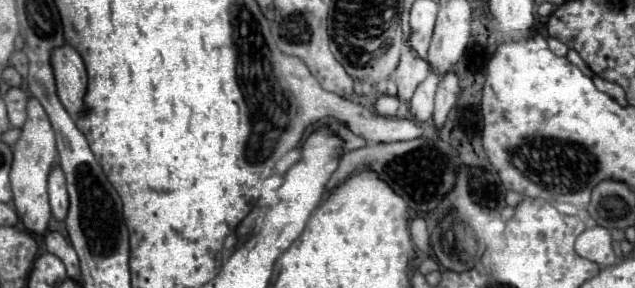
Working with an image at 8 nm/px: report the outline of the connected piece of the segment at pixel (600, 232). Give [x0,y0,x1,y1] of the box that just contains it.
[576,227,616,267]

